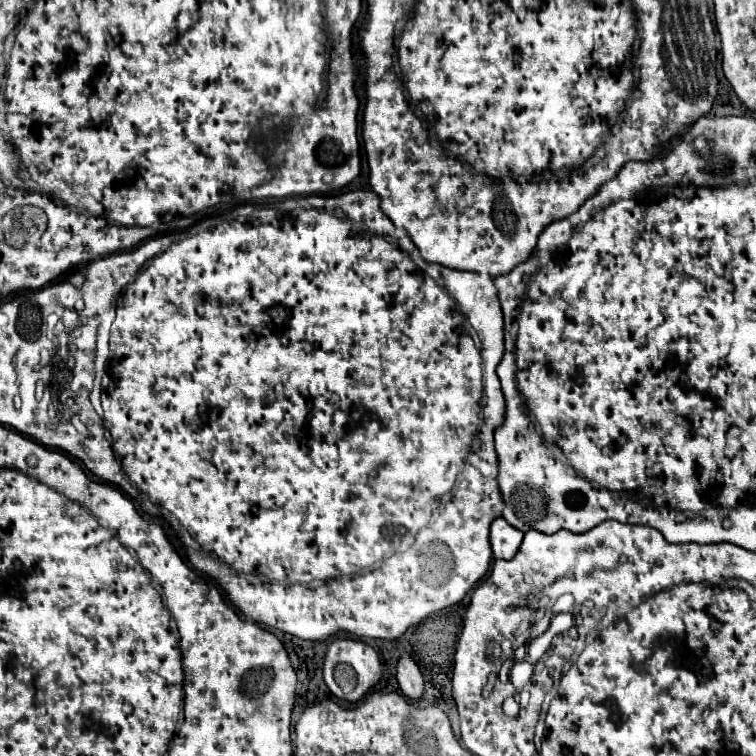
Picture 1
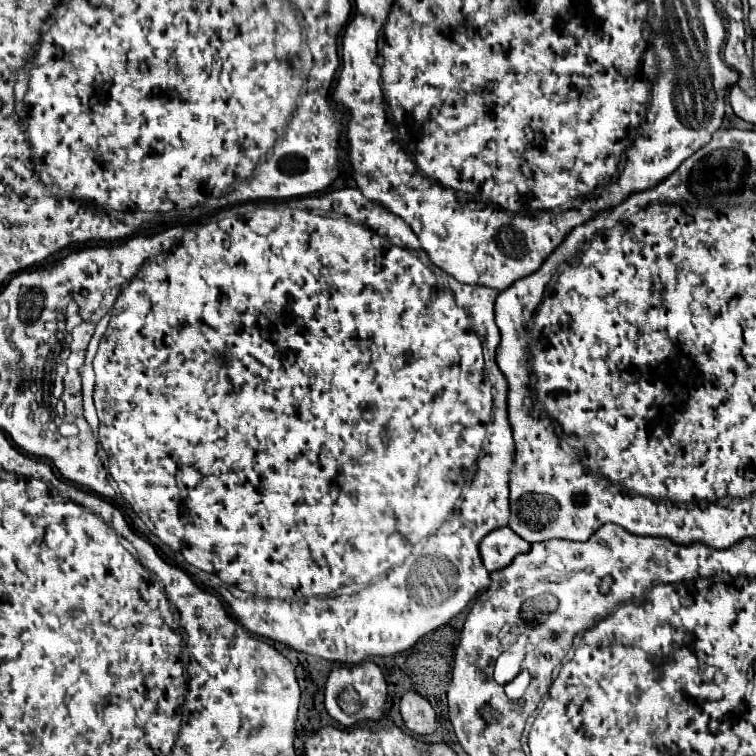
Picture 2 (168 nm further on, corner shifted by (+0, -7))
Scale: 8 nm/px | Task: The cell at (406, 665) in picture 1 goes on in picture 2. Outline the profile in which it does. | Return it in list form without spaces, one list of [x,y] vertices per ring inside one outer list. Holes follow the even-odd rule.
[[[409,690],[401,698],[401,716],[407,730],[413,736],[429,736],[435,732],[437,714],[431,704],[419,696],[415,690]]]

